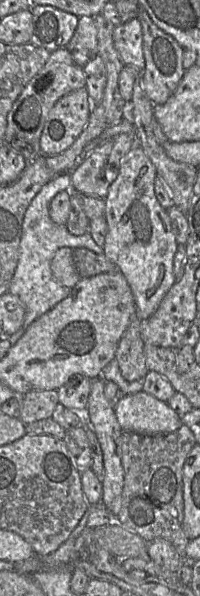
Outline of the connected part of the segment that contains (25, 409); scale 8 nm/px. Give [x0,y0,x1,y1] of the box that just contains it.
[19,390,59,424]

